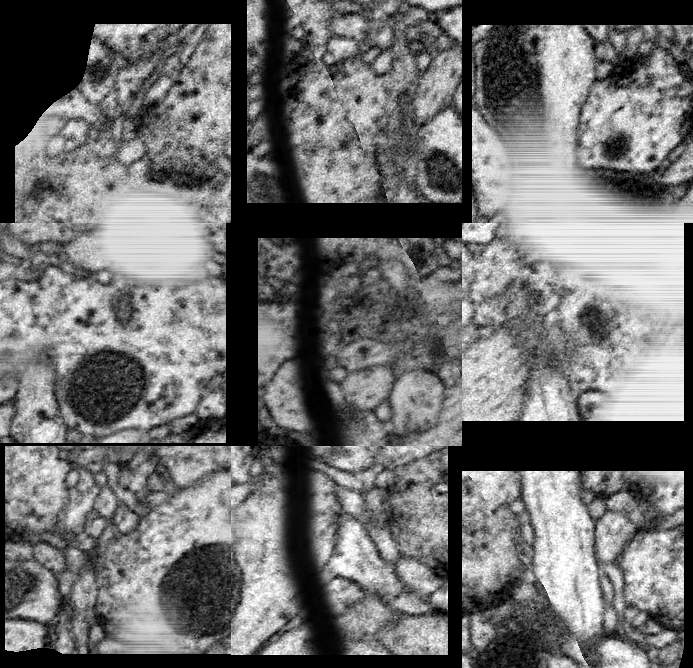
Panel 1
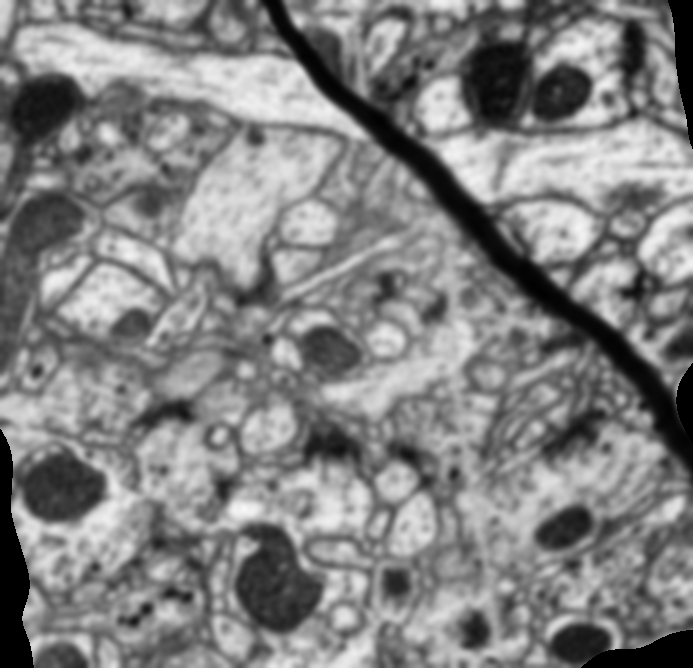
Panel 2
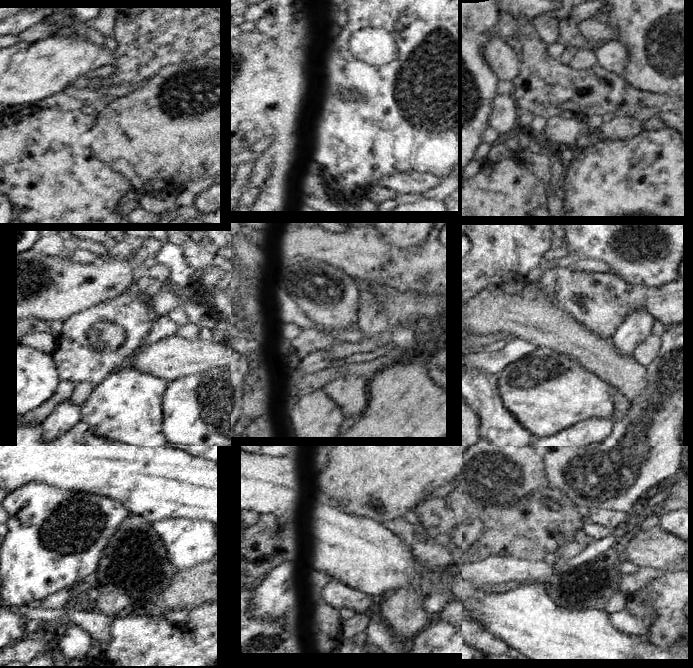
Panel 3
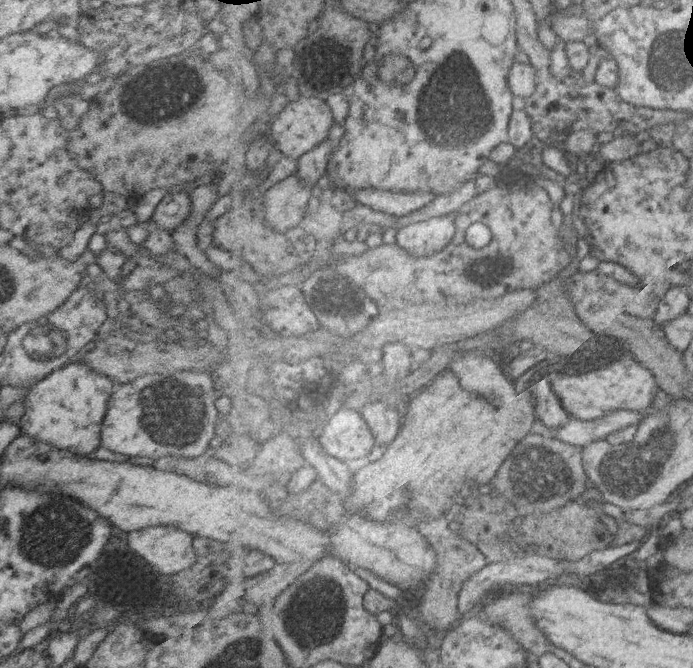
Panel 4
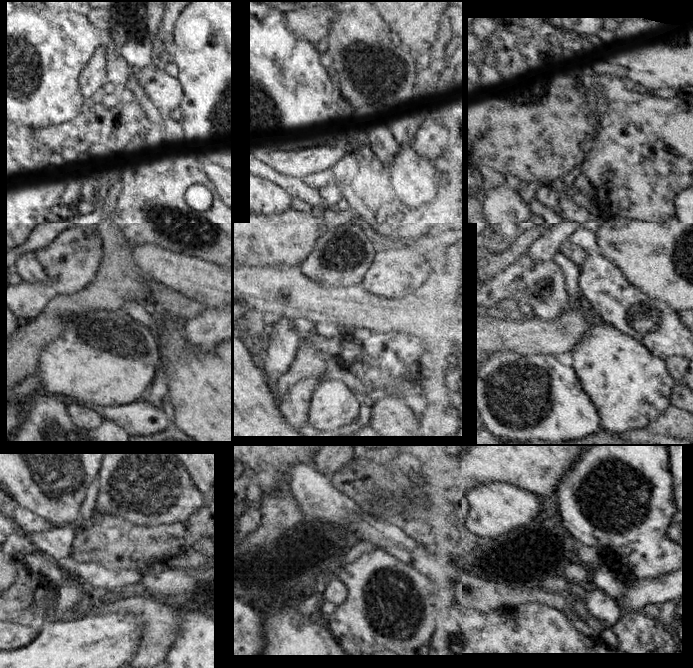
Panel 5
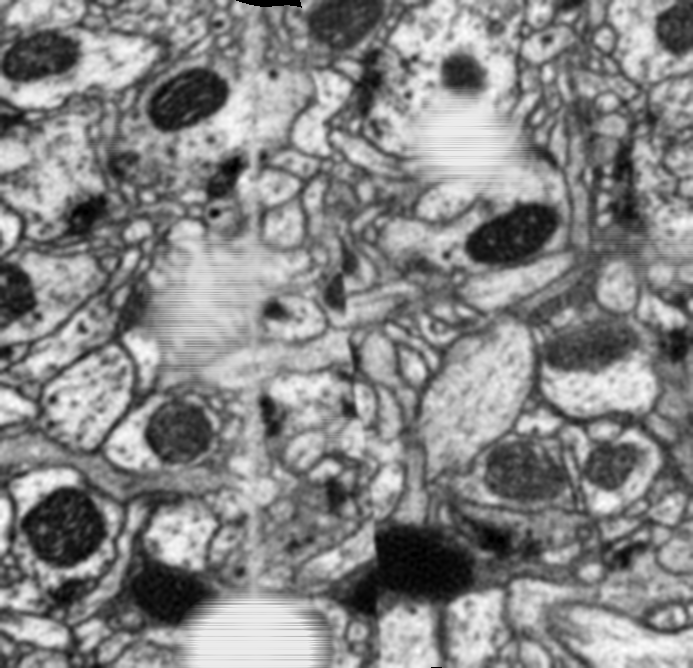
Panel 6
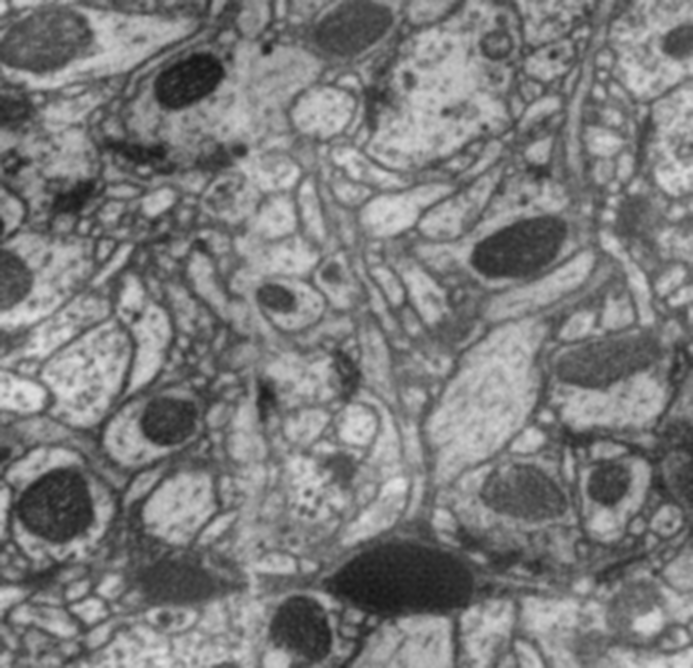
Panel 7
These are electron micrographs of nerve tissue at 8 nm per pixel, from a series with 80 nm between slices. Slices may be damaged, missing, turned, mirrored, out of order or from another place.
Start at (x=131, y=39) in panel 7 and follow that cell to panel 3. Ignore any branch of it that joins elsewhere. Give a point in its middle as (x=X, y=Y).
(x=25, y=74)

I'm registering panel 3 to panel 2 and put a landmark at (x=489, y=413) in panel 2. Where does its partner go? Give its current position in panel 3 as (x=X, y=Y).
(x=254, y=201)

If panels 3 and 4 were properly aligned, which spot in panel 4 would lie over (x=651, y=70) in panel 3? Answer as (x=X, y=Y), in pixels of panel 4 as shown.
(x=659, y=88)

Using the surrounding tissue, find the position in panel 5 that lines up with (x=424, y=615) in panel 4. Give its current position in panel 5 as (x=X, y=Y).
(x=284, y=604)

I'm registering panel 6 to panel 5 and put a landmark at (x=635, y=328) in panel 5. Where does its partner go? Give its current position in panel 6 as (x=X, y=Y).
(x=70, y=359)

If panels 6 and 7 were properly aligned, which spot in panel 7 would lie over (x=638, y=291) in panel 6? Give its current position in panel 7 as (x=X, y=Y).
(x=640, y=308)

